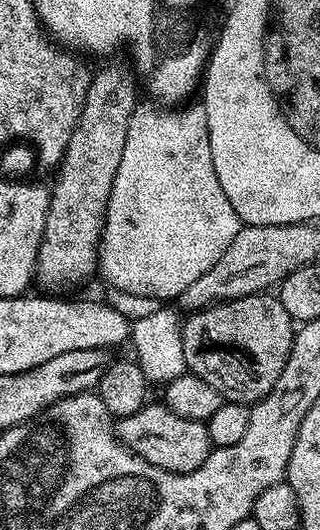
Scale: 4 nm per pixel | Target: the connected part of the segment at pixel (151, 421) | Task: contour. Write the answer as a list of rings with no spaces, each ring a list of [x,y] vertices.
[[[148,401],[143,404],[141,409],[137,409],[137,413],[122,416],[115,426],[115,433],[124,447],[137,453],[145,461],[149,461],[149,465],[157,465],[157,469],[165,469],[173,473],[189,473],[193,469],[197,469],[197,465],[201,465],[213,449],[204,420],[177,417],[177,413],[170,411],[166,403],[162,401],[156,401],[156,403]]]

